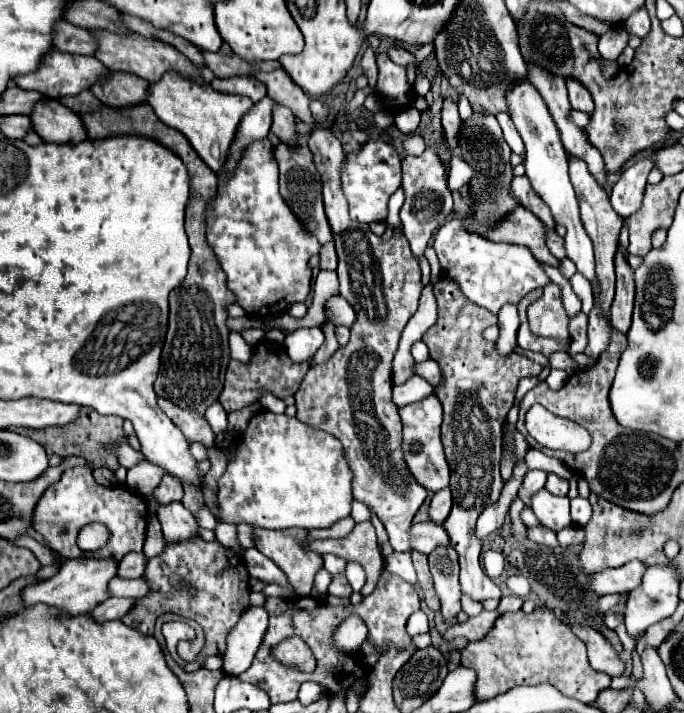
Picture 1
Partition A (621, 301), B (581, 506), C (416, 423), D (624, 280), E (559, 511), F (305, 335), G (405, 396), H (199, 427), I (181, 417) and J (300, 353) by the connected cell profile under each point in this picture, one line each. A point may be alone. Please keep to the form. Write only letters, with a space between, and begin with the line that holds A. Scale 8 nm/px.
A D
B
C
E
F J
G
H I

